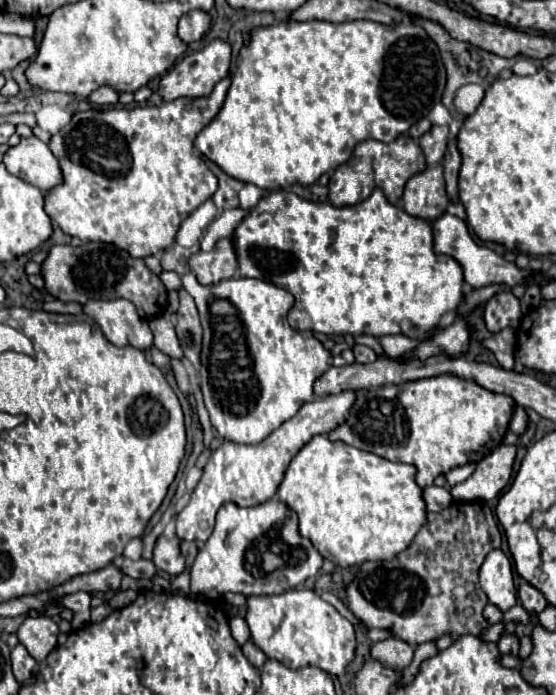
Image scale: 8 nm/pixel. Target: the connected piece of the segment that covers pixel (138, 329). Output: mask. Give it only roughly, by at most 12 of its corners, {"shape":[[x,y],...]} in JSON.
{"shape":[[125,298],[89,300],[83,312],[117,346],[147,350],[147,322]]}

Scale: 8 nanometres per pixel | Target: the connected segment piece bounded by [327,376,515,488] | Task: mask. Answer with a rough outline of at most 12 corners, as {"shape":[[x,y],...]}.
{"shape":[[457,376],[357,392],[341,440],[421,488],[503,442],[515,402]]}

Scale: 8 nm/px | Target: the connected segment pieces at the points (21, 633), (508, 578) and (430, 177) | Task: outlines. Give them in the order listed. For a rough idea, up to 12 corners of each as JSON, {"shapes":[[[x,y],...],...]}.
{"shapes":[[[27,616],[19,642],[37,662],[55,648],[59,626],[49,616]],[[503,550],[487,554],[481,590],[503,612],[515,606],[513,568]],[[443,166],[413,176],[403,208],[433,222],[449,206]]]}

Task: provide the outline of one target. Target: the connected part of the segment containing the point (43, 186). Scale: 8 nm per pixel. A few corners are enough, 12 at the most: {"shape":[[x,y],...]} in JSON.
{"shape":[[35,136],[7,150],[9,174],[41,192],[61,182],[49,146]]}

